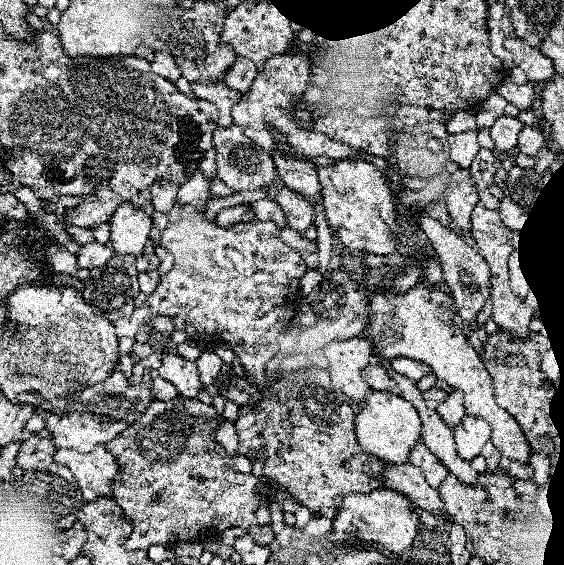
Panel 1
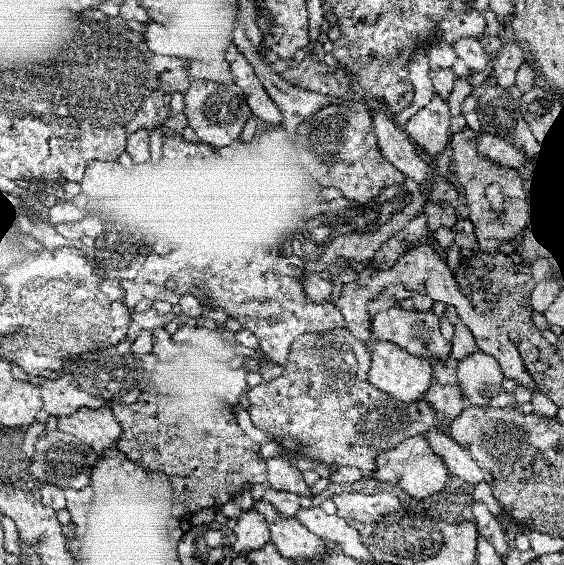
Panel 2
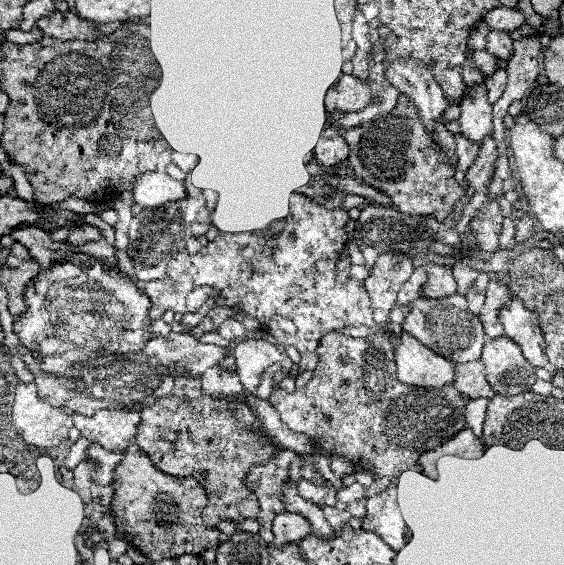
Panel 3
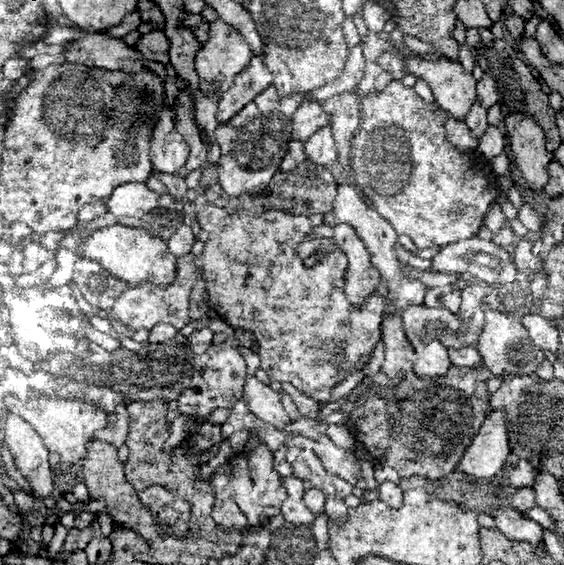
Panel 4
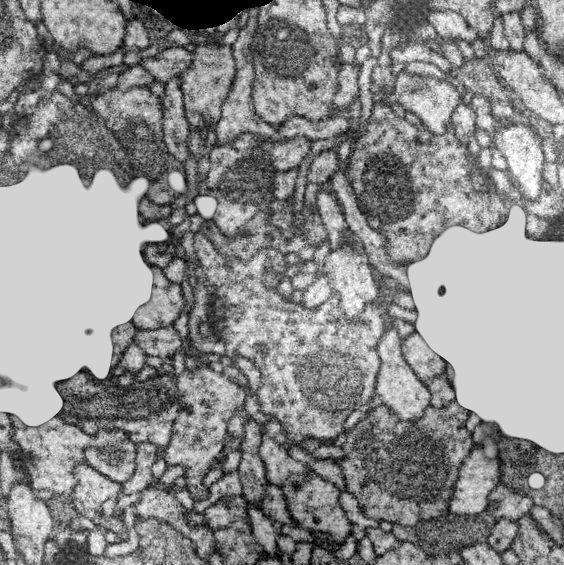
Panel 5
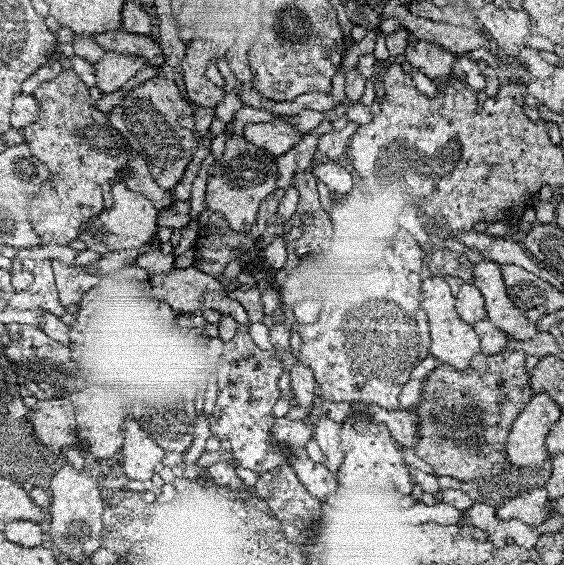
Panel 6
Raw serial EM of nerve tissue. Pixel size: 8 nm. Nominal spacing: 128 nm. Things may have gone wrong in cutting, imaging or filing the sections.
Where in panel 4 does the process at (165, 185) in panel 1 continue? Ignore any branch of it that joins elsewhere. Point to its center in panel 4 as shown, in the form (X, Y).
(169, 150)

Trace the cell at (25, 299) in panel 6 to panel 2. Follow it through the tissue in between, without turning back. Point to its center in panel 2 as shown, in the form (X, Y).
(44, 98)

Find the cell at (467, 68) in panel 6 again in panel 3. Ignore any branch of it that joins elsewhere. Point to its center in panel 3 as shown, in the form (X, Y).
(478, 178)

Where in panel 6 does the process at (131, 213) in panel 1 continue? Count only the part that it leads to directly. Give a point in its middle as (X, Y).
(131, 224)

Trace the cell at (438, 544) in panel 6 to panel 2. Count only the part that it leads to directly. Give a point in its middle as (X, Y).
(396, 536)

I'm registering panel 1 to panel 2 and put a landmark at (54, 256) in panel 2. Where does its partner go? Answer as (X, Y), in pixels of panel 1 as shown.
(43, 289)

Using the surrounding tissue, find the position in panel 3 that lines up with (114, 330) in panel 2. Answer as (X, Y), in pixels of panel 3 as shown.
(145, 334)

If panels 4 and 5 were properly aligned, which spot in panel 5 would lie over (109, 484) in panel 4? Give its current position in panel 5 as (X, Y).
(110, 516)

